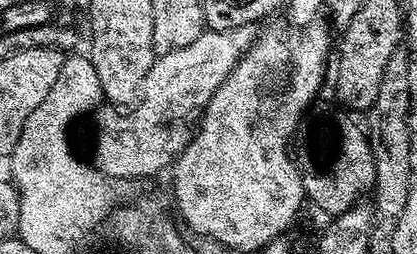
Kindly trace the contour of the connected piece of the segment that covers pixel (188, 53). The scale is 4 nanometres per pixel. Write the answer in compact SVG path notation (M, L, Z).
M242 25L215 34L207 29L189 47L156 57L143 88L130 107L103 103L93 113L95 158L93 164L104 176L151 177L170 166L191 142L193 126L209 99L233 71L257 36L255 25Z

